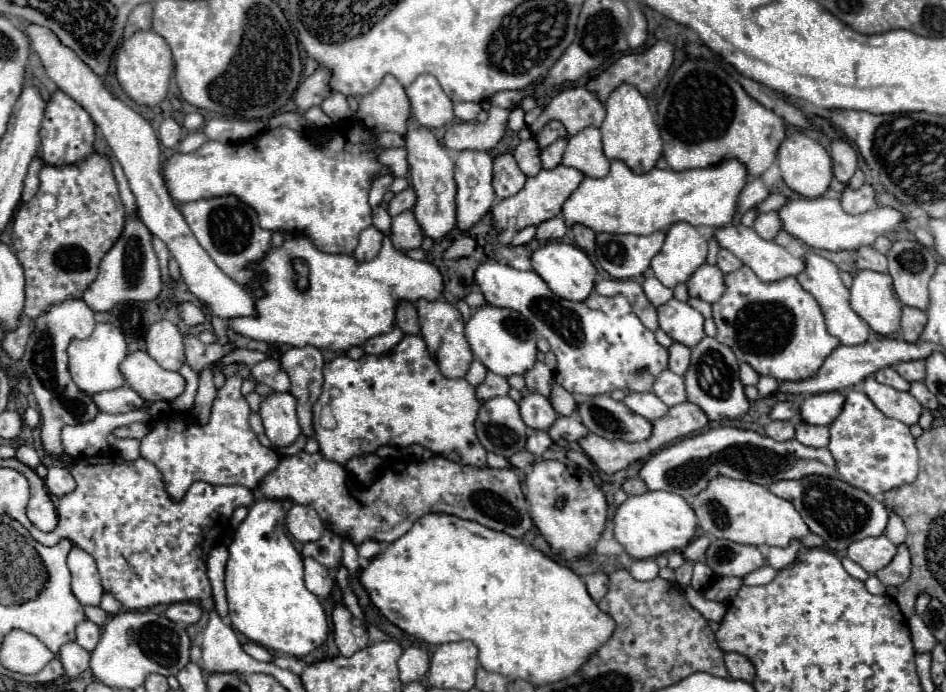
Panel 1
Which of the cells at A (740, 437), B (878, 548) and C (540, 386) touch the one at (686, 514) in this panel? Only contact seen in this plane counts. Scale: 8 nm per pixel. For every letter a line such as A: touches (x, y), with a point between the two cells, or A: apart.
A: touches (670, 491)
B: apart
C: apart

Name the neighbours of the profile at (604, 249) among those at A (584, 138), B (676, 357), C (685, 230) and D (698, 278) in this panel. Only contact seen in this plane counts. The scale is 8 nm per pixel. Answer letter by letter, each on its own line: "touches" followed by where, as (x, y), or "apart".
A: apart
B: apart
C: touches (659, 250)
D: apart

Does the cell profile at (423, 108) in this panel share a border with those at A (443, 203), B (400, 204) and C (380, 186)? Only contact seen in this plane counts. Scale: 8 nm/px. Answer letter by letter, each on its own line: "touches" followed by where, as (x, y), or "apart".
A: touches (421, 123)
B: apart
C: apart

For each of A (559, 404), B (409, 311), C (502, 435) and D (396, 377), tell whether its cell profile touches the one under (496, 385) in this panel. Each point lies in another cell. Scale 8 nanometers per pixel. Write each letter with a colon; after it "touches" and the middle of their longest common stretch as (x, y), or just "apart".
A: apart
B: apart
C: touches (495, 396)
D: touches (475, 395)

